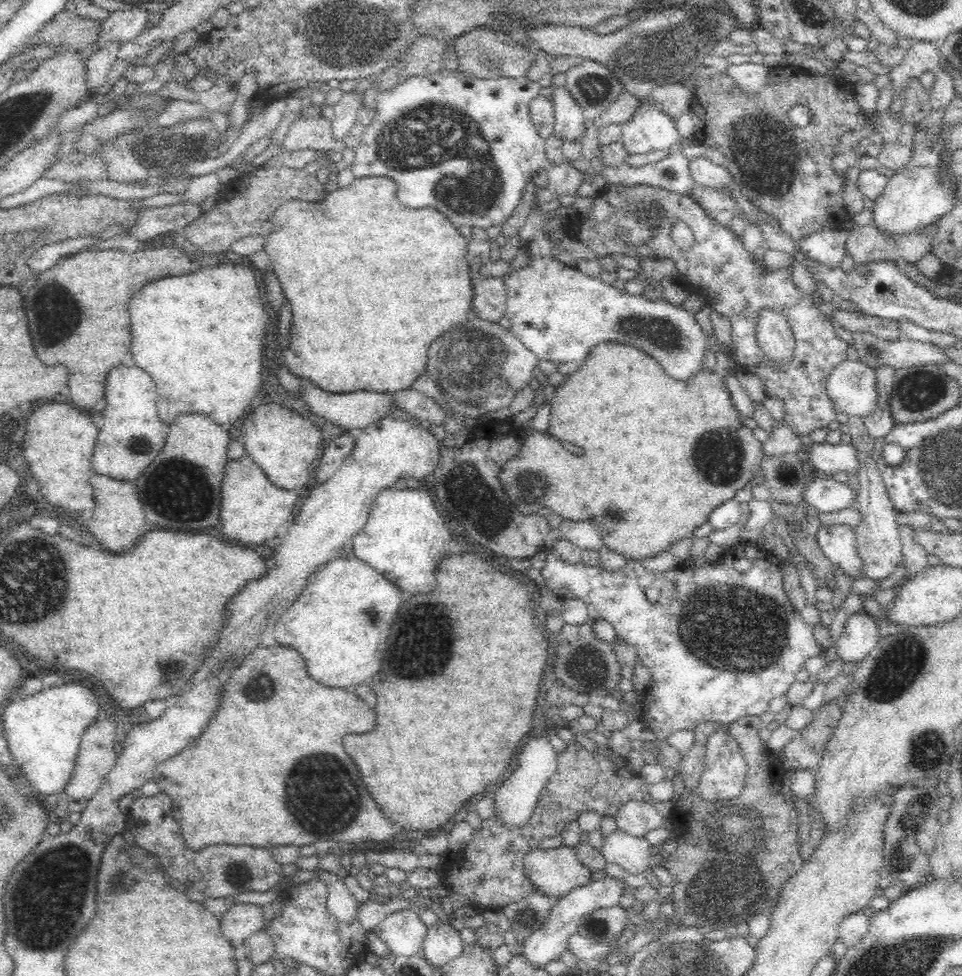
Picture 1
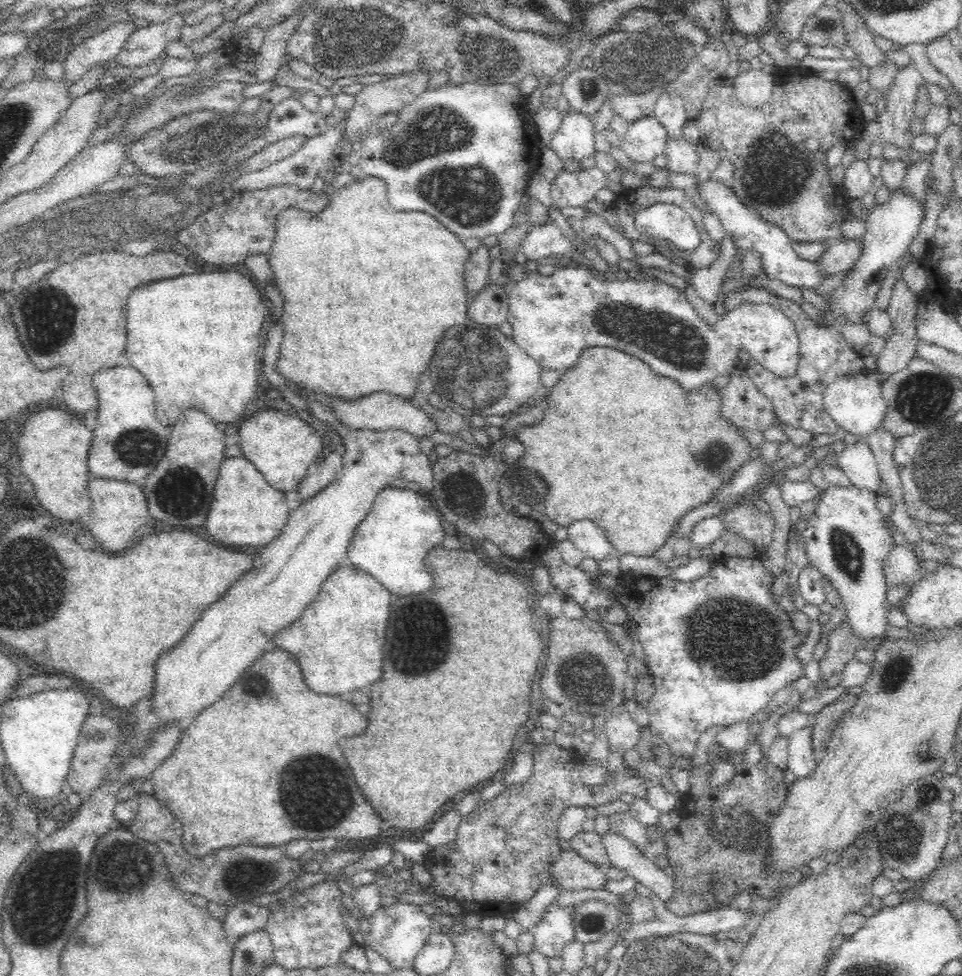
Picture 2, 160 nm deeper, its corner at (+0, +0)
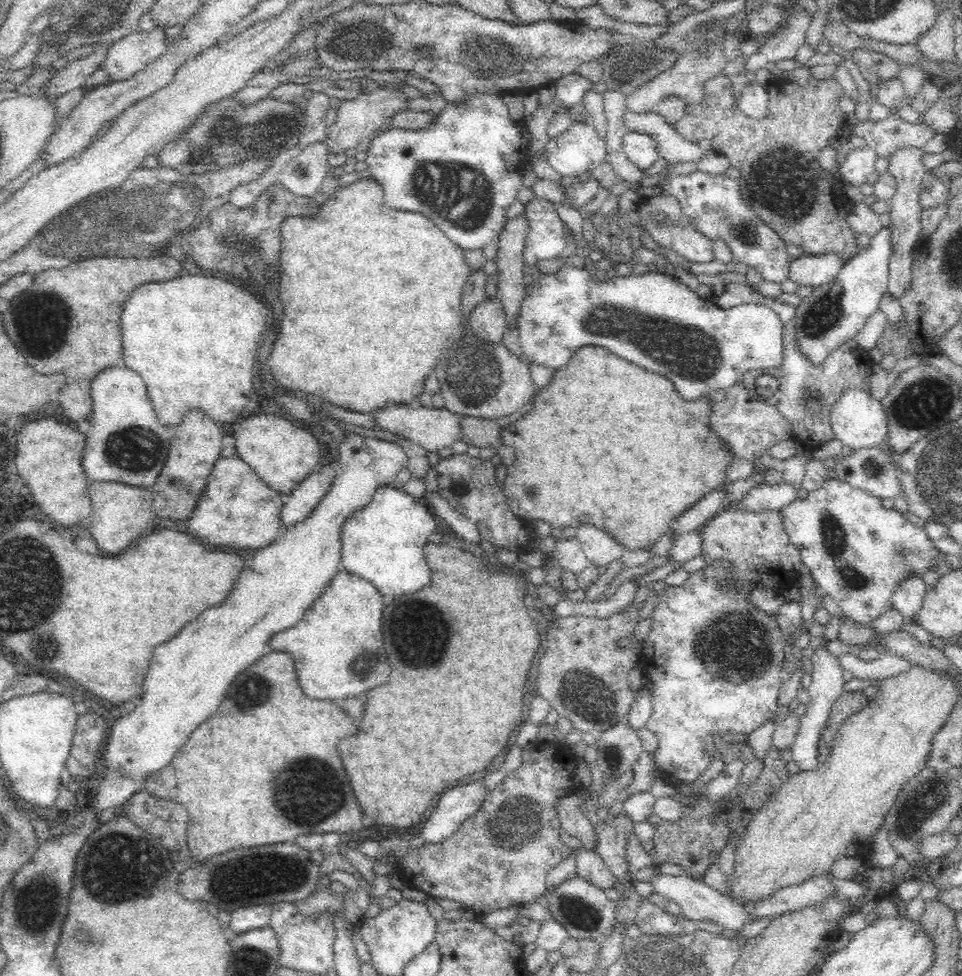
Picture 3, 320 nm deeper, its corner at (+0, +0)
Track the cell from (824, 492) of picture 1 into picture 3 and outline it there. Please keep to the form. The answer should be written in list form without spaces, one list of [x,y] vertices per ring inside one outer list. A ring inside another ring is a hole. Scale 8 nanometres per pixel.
[[[781,481],[778,484],[768,485],[764,482],[760,486],[756,486],[756,488],[752,488],[738,503],[729,505],[734,507],[742,505],[746,511],[781,510],[784,506],[788,506],[788,504],[792,504],[796,500],[796,494],[798,494],[798,490],[792,484]]]

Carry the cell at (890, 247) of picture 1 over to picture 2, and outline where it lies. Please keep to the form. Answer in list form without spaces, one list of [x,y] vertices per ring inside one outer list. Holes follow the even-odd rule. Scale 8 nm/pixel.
[[[844,236],[832,246],[828,246],[826,254],[818,260],[822,263],[825,276],[832,277],[840,272],[848,272],[862,256],[862,248],[864,248],[862,238],[852,239]]]

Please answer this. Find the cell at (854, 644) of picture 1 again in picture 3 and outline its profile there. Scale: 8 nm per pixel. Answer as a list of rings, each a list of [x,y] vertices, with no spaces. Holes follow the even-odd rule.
[[[836,476],[827,478],[822,488],[808,492],[806,498],[797,497],[780,510],[790,541],[799,550],[803,564],[810,568],[818,586],[834,598],[852,620],[869,625],[884,614],[894,587],[902,577],[910,573],[924,574],[931,567],[940,569],[941,574],[945,570],[934,561],[935,554],[940,551],[934,547],[924,528],[914,525],[893,508],[886,509],[881,501]]]

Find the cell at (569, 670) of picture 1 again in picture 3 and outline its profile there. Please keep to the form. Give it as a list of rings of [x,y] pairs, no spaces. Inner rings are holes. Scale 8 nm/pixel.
[[[638,586],[636,597],[631,602],[637,610],[636,618],[630,618],[630,614],[626,612],[614,613],[604,619],[587,617],[584,614],[574,615],[574,604],[572,604],[568,617],[554,616],[552,622],[548,623],[548,632],[545,634],[546,648],[539,660],[537,694],[550,703],[557,716],[568,718],[574,729],[599,735],[614,723],[626,721],[630,705],[638,696],[638,693],[630,689],[628,672],[639,665],[638,659],[643,650],[640,644],[620,648],[618,640],[633,636],[638,622],[646,619],[655,605],[655,594],[656,592],[650,586]]]

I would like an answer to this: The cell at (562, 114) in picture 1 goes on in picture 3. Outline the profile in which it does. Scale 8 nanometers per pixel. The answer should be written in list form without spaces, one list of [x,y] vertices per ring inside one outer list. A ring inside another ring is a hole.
[[[572,119],[569,127],[548,140],[543,150],[548,164],[562,176],[586,176],[607,159],[605,140],[590,121]]]

